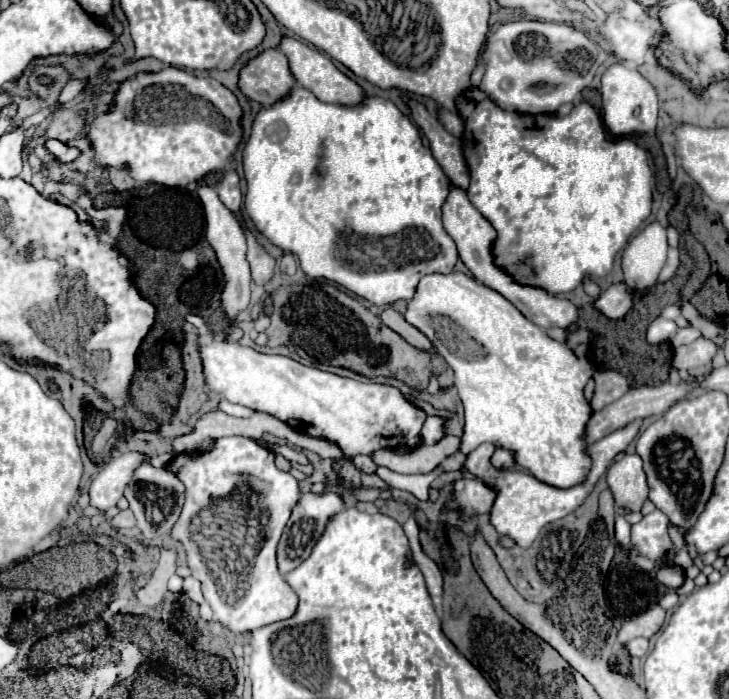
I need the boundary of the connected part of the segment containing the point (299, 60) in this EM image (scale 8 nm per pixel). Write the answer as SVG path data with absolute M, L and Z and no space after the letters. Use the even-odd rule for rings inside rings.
M282 36L278 50L284 52L284 56L288 58L288 66L290 66L290 72L292 72L296 84L308 88L318 100L332 102L332 104L358 104L358 102L364 98L362 88L360 88L352 78L348 78L346 74L342 74L342 72L332 64L332 60L330 60L324 52L316 50L314 46L306 46L304 42L300 42L300 40L296 40L296 38Z

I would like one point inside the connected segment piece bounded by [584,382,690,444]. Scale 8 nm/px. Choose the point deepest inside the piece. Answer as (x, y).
(653, 401)

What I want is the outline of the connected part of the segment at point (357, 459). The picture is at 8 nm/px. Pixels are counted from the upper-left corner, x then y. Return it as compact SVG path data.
M354 456L352 458L352 464L356 466L356 468L360 468L362 472L366 472L366 474L372 474L374 470L376 470L376 464L370 460L370 456Z

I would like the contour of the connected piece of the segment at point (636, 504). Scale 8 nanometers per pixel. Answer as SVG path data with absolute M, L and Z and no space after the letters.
M624 454L616 460L606 472L606 482L618 506L640 512L644 500L648 498L648 484L638 454Z

